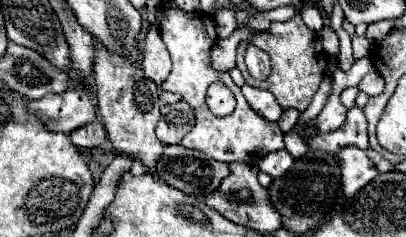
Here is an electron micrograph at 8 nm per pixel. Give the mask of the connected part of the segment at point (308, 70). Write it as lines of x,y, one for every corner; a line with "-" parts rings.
296,16
296,18
286,20
286,22
274,22
270,26
270,30
266,30
266,32
258,32
258,36
254,36
252,44
258,46
260,50
264,50
270,56
272,72
266,80
252,78
246,64
244,64
246,48
244,48
244,44
240,44
238,46
238,56
236,56
236,66
242,70
244,80
248,84
256,86
256,88
270,90
284,110
286,108
296,108
298,112
304,112
310,106
312,96
316,94
316,90
318,90
318,86
324,78
324,70
328,66
328,54
324,52
318,36
306,24
302,24
300,16

